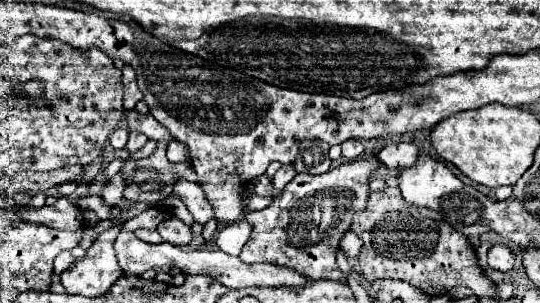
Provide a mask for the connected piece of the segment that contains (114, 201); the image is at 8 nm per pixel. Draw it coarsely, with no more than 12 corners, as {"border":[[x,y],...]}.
{"border":[[120,175],[108,181],[102,197],[108,205],[118,207],[124,191]]}

